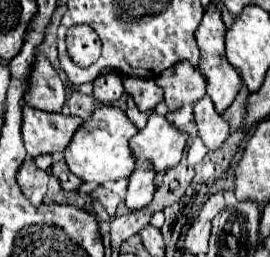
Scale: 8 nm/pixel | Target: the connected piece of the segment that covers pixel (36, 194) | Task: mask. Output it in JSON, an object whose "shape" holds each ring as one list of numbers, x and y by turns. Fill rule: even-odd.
{"shape":[[26,158,22,166,18,168,16,180,18,180,20,190,26,194,26,198,30,198,34,206,42,204,44,194,46,194,46,184,48,184,48,172,40,170,32,158]]}

